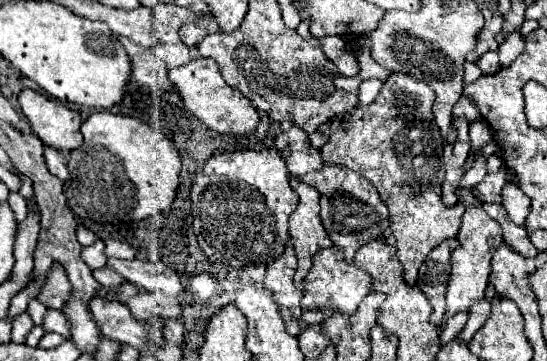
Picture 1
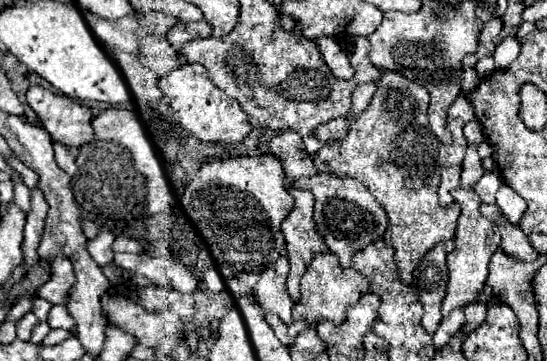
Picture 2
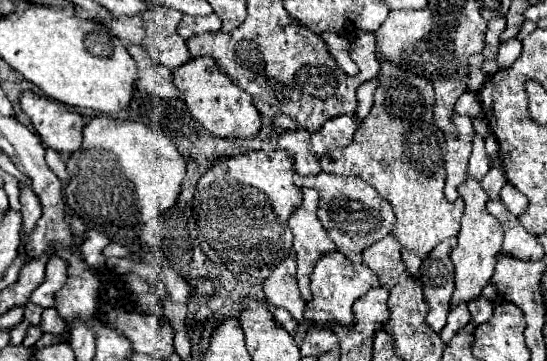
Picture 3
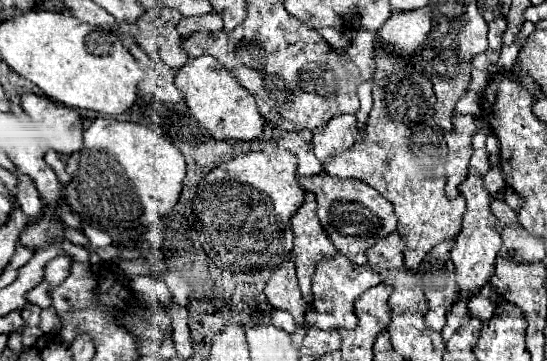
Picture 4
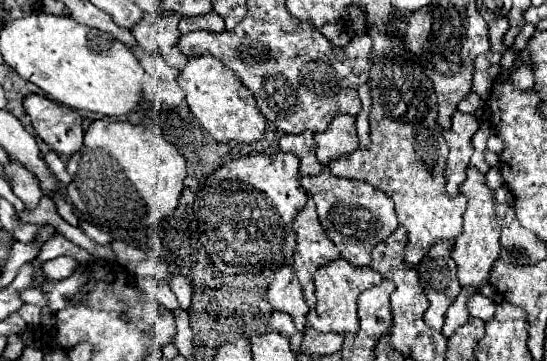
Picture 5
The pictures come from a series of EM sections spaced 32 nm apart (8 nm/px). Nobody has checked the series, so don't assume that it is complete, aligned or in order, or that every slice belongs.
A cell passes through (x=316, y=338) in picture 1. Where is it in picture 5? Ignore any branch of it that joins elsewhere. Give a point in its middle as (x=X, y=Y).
(x=314, y=342)

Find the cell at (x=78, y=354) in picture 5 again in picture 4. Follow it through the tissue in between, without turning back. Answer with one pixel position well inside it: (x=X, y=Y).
(x=82, y=351)

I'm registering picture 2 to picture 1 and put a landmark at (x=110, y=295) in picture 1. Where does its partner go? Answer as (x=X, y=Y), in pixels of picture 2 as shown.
(x=118, y=290)

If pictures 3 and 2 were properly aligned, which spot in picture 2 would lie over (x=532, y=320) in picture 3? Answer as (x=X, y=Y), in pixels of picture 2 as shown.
(x=527, y=323)

